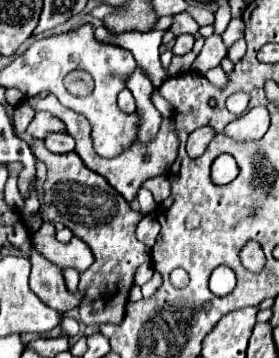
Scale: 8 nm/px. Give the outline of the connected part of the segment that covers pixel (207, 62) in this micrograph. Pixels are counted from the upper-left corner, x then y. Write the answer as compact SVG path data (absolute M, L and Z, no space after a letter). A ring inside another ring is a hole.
M210 35L204 43L202 53L192 63L192 71L200 73L200 75L206 75L206 71L220 65L220 61L224 59L224 53L226 53L226 45L222 43L222 37L220 35Z

